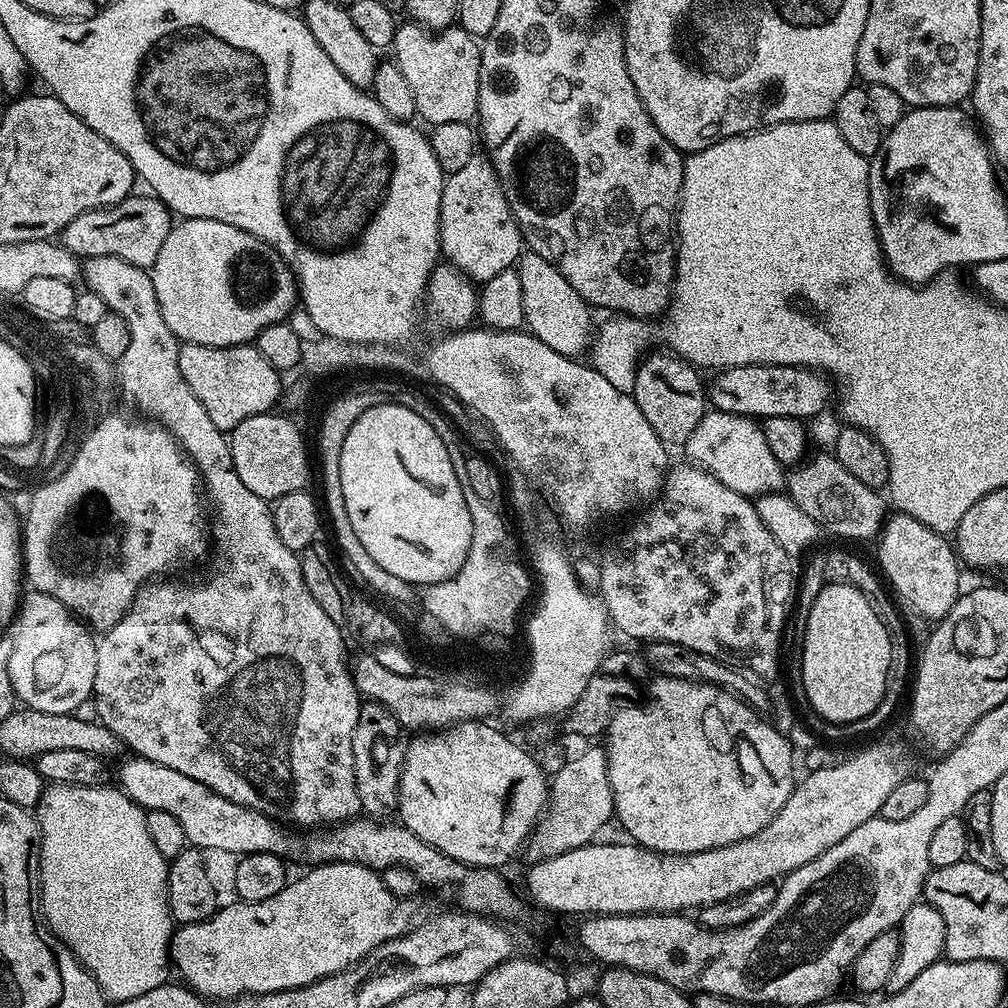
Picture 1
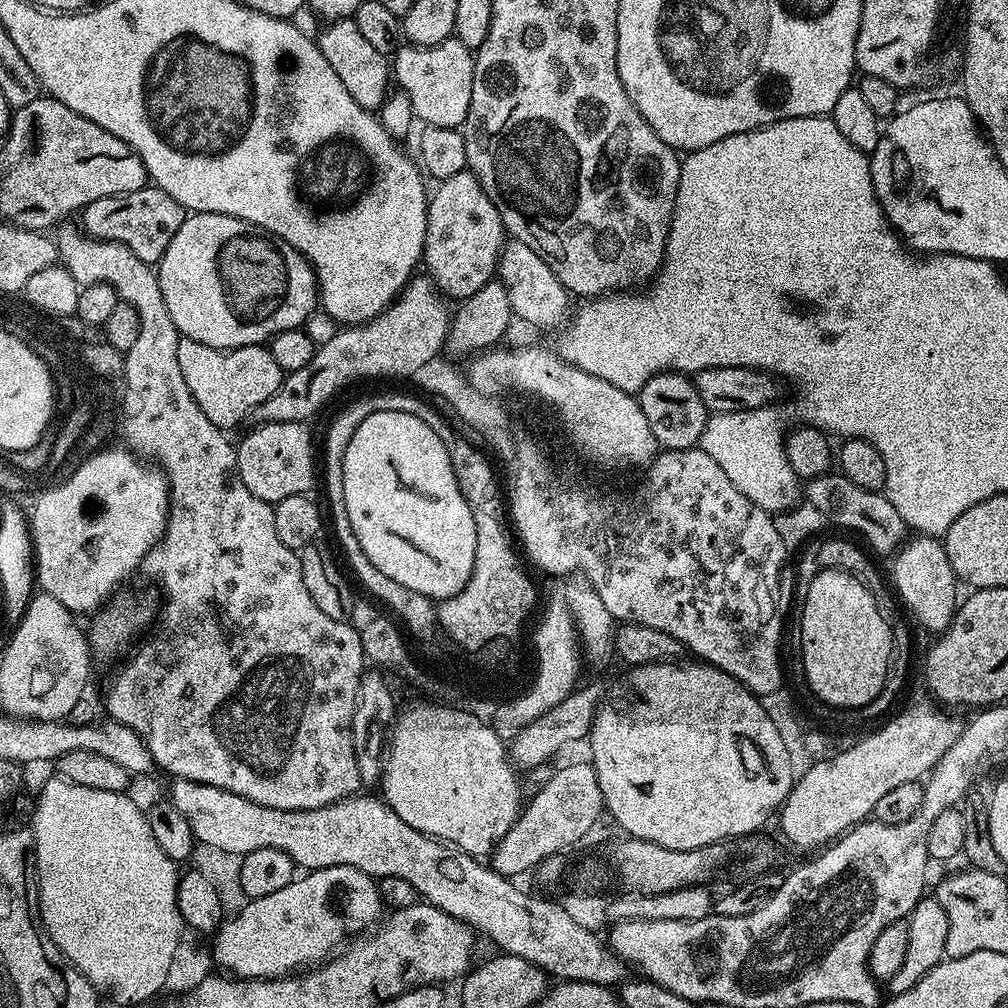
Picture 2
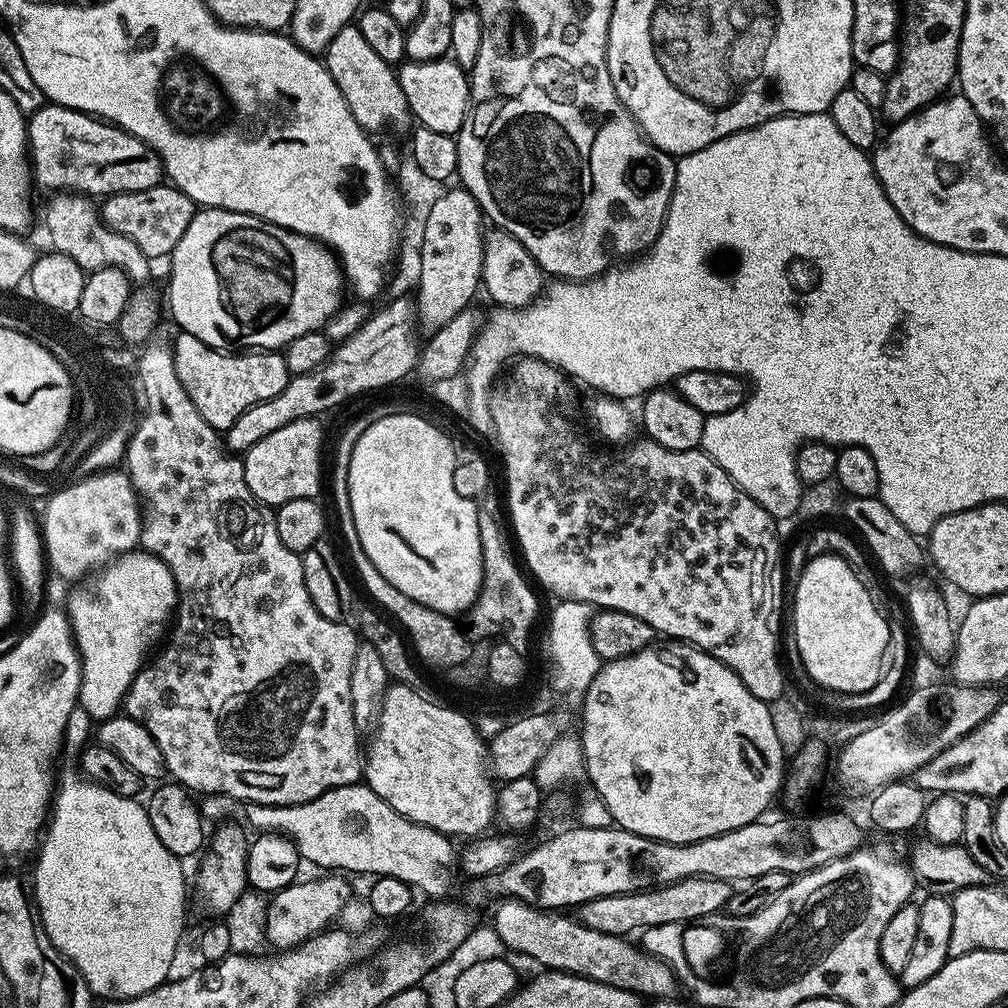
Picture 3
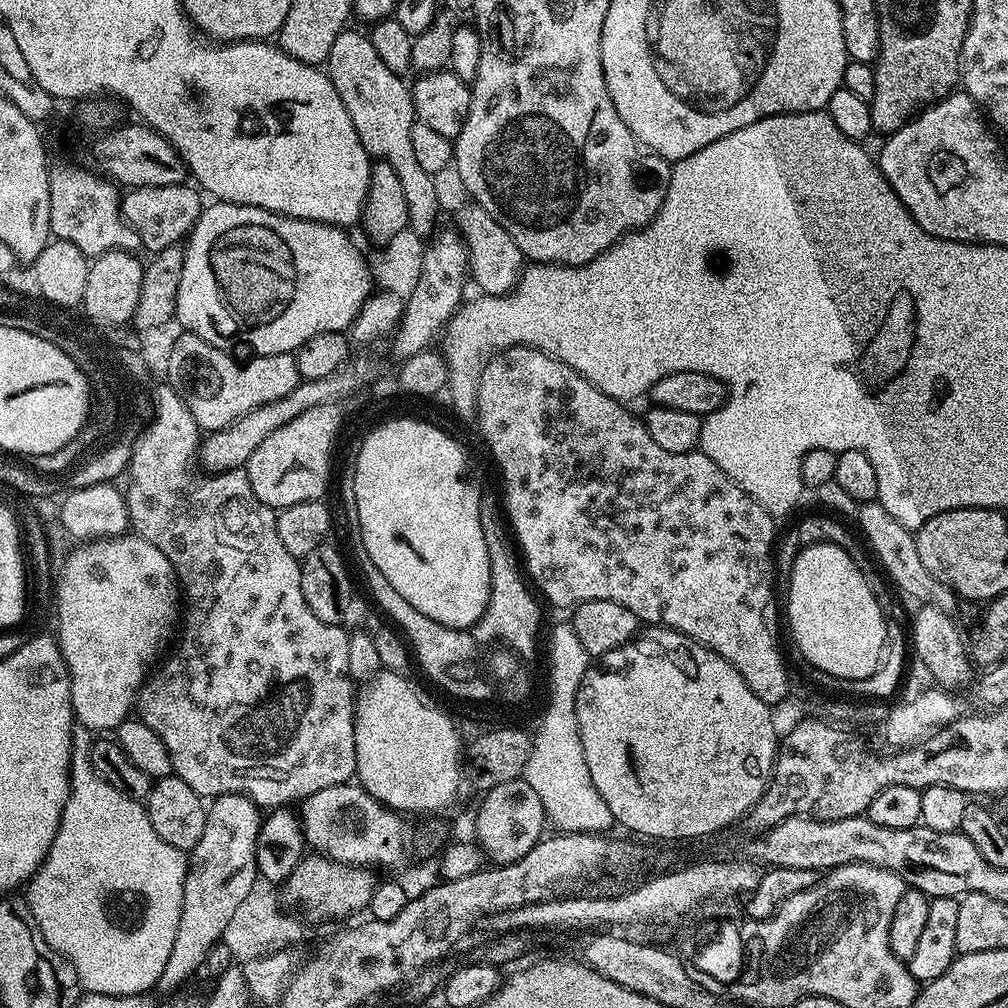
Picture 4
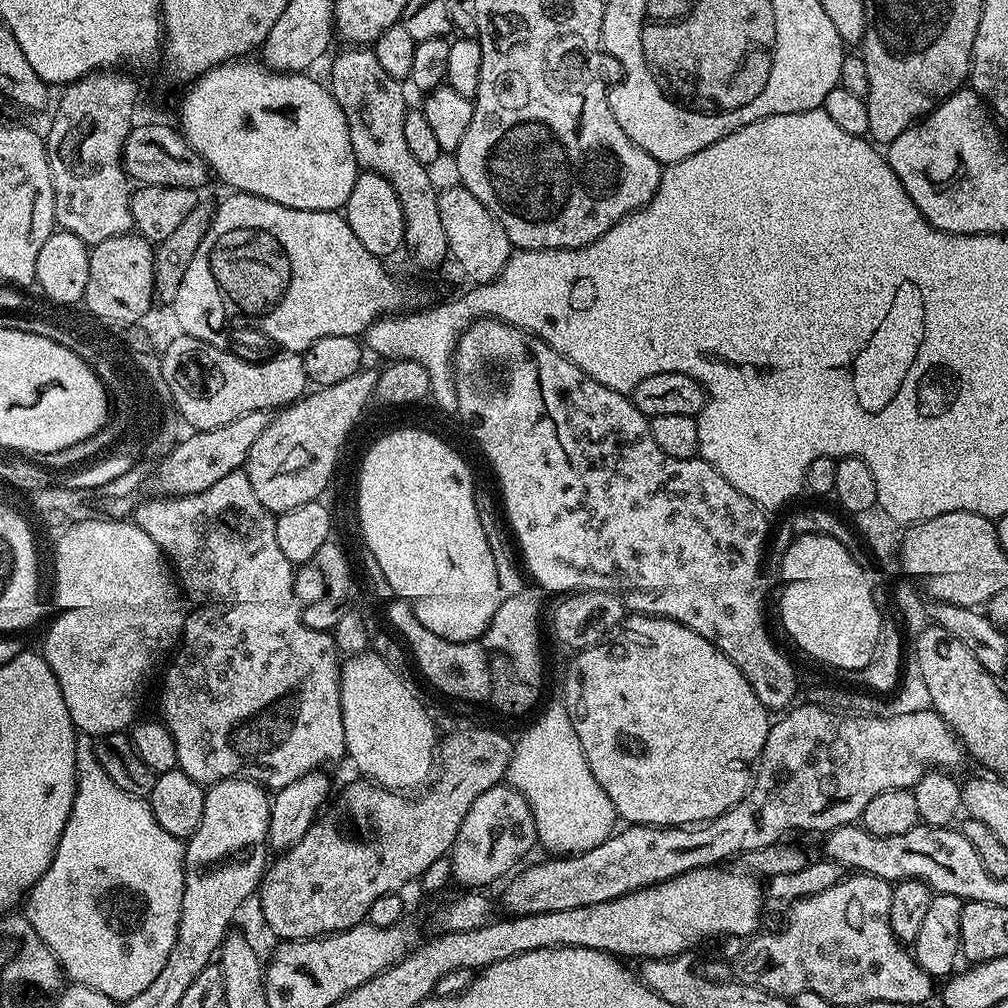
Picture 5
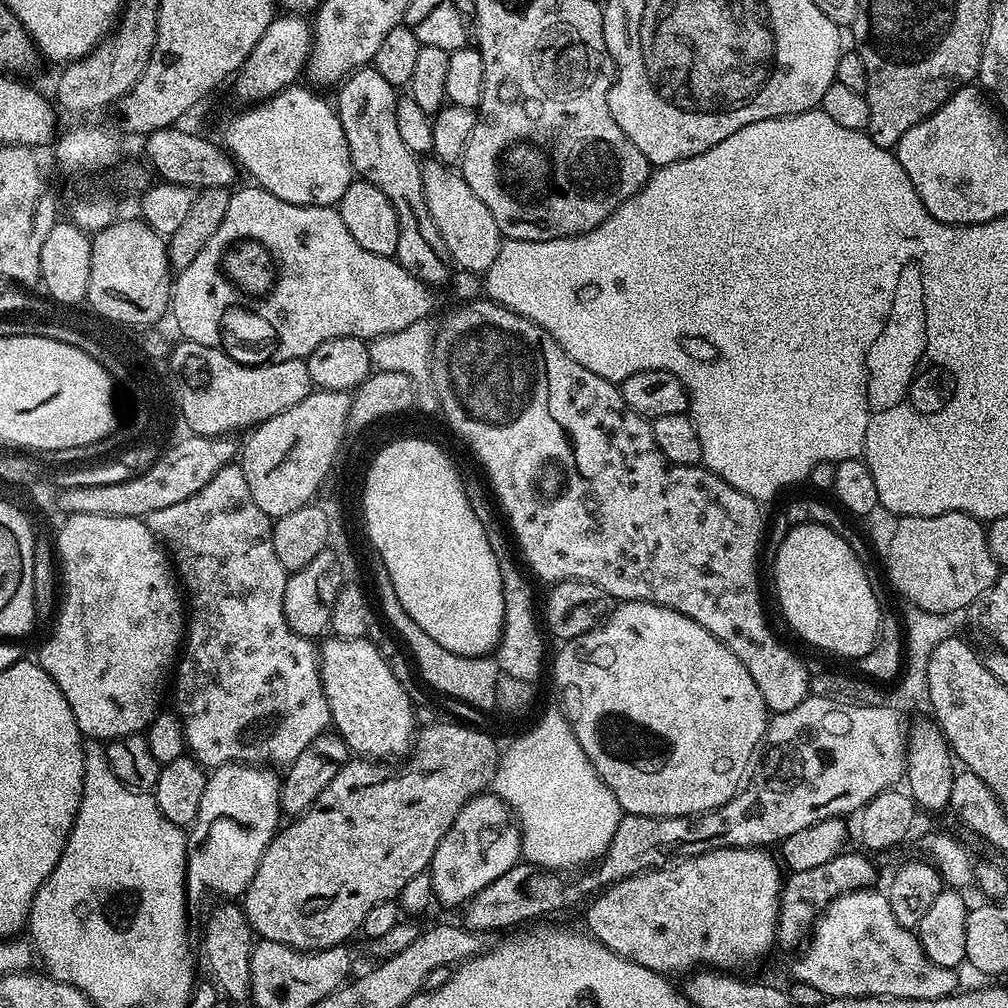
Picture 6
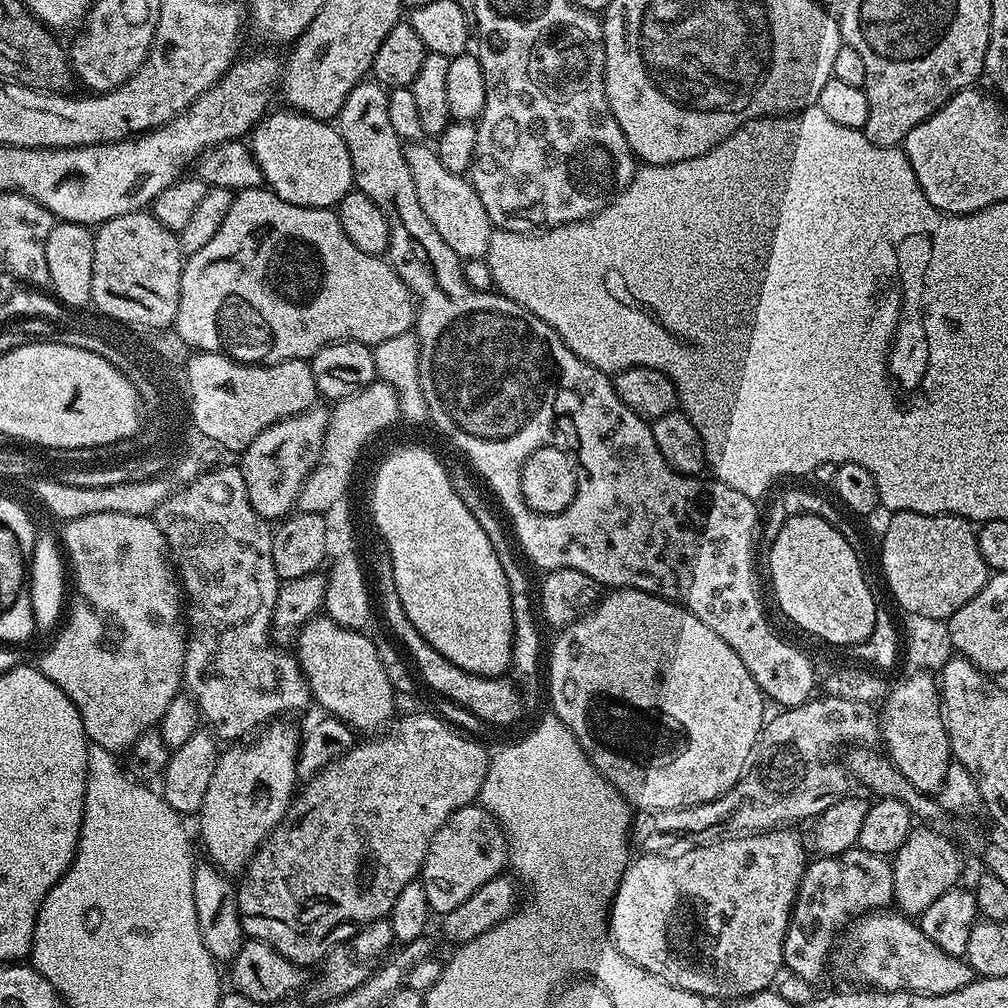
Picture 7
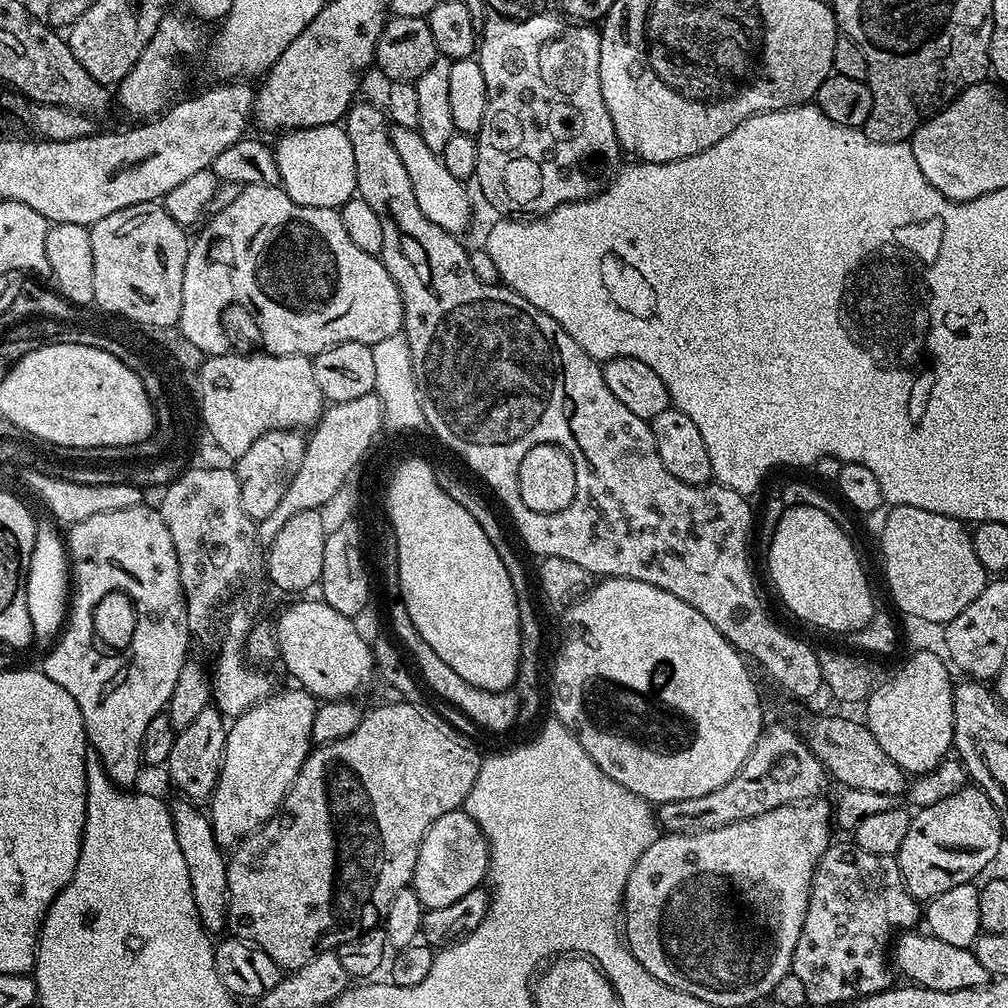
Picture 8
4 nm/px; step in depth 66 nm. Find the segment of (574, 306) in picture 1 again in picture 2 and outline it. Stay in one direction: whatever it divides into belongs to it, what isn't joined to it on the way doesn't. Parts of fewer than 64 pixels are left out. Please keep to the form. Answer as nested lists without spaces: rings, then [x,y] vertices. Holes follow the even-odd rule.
[[[509,239],[505,243],[500,252],[498,279],[510,298],[512,314],[517,321],[525,320],[536,328],[557,327],[556,329],[567,321],[570,314],[570,294],[562,286],[562,282],[558,282],[554,270],[550,270],[550,266],[546,266],[543,258],[534,250],[530,250],[526,242]]]

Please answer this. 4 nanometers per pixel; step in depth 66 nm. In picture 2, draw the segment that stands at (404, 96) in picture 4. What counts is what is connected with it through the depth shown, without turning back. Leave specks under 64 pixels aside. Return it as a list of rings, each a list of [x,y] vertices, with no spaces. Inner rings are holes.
[[[355,19],[334,20],[327,27],[328,29],[318,36],[322,58],[326,58],[326,62],[330,62],[331,68],[334,69],[334,74],[342,78],[342,86],[350,90],[350,98],[354,98],[358,106],[369,110],[379,109],[384,103],[384,97],[390,91],[390,85],[388,85],[388,80],[390,84],[389,57],[374,50],[374,46],[366,42],[366,37],[358,30]]]

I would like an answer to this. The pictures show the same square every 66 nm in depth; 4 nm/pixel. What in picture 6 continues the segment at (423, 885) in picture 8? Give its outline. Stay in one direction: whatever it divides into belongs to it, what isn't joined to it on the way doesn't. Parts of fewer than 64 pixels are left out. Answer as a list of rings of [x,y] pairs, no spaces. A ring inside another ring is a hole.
[[[483,792],[459,811],[439,842],[429,864],[433,897],[437,903],[459,907],[519,863],[523,853],[520,826],[515,813],[495,793]]]

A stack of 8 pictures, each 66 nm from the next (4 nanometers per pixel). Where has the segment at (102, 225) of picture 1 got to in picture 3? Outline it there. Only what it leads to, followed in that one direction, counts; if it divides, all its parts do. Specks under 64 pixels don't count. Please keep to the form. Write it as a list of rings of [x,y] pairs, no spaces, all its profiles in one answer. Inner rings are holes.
[[[168,182],[155,184],[150,190],[119,192],[107,197],[102,204],[105,224],[118,234],[126,234],[126,238],[130,238],[130,242],[152,262],[159,256],[171,257],[174,246],[178,246],[178,238],[186,234],[186,226],[190,226],[197,211],[196,203]]]

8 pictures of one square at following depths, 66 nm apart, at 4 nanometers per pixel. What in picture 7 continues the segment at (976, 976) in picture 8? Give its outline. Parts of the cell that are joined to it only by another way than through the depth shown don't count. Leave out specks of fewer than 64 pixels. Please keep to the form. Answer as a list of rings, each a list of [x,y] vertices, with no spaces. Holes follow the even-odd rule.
[[[877,910],[875,912],[865,912],[863,916],[856,917],[846,929],[848,935],[848,944],[844,948],[842,954],[843,970],[846,975],[852,980],[857,980],[857,985],[867,986],[872,990],[881,992],[913,992],[914,994],[926,994],[933,996],[934,994],[954,994],[954,990],[962,990],[962,986],[971,984],[974,979],[972,967],[968,965],[967,959],[964,956],[951,956],[946,954],[946,950],[942,950],[938,946],[934,946],[934,942],[930,942],[930,938],[926,938],[926,934],[920,929],[919,923],[915,919],[909,918],[896,910]]]

